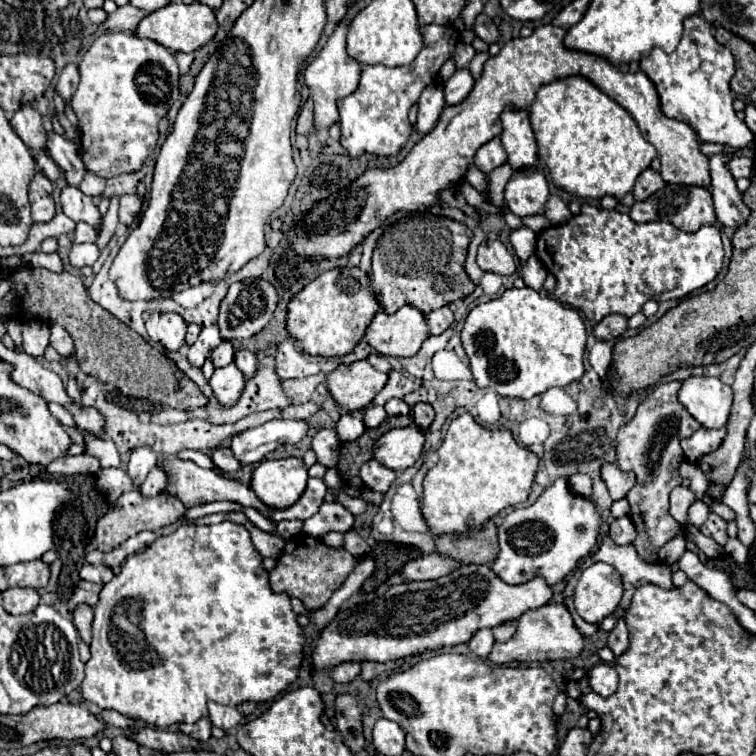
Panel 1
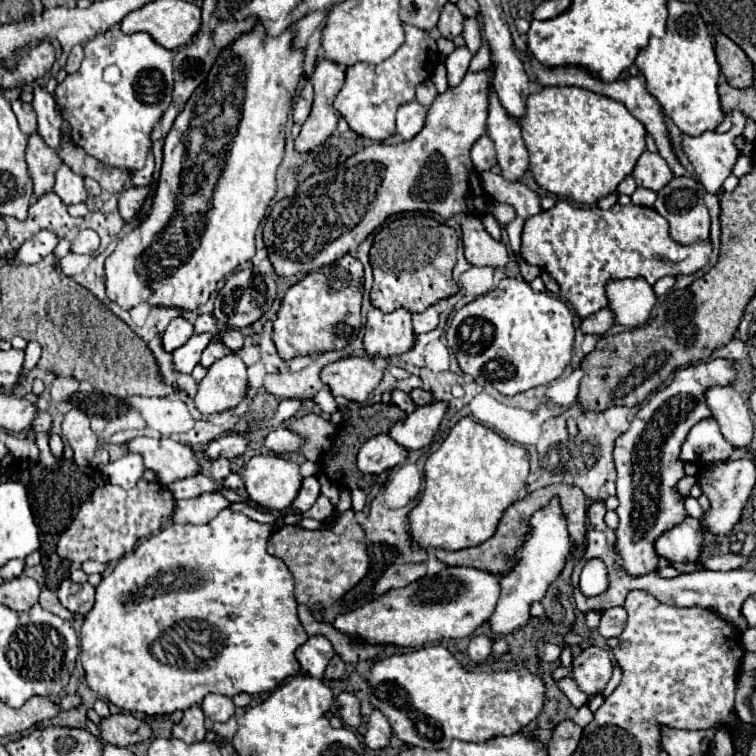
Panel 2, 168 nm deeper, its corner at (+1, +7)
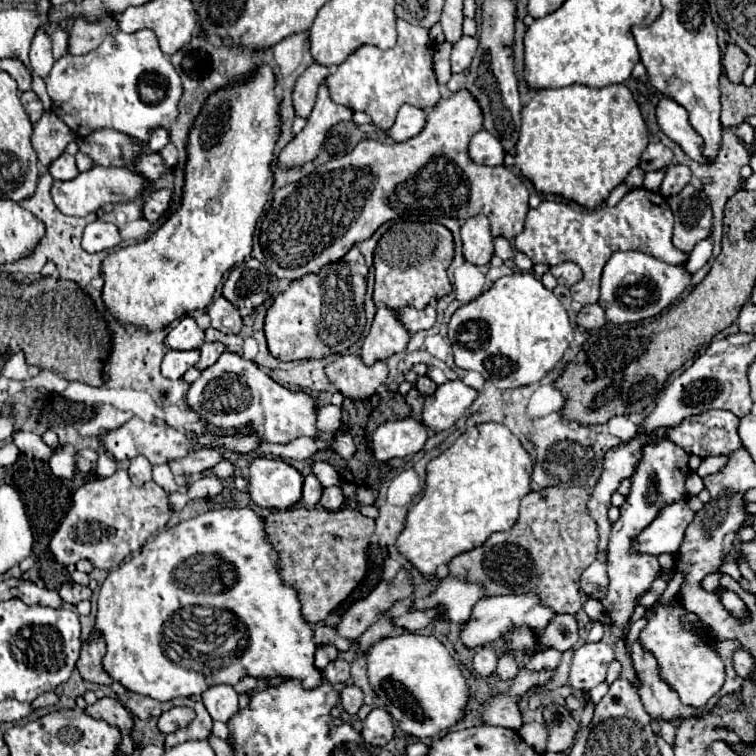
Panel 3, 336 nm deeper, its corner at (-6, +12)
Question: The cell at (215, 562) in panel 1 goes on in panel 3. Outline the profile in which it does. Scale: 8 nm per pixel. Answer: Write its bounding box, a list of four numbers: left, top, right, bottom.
[95,508,321,702]

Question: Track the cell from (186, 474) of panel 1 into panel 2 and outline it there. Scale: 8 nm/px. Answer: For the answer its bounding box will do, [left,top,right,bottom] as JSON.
[126,437,200,485]

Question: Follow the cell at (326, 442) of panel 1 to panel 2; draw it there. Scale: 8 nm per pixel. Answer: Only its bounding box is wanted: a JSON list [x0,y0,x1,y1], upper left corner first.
[264,427,302,455]

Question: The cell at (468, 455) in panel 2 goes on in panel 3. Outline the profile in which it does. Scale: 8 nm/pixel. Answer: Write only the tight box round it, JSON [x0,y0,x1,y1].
[397,424,531,578]

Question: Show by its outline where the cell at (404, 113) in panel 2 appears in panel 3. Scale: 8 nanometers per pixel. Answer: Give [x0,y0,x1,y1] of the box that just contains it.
[389,104,427,142]

